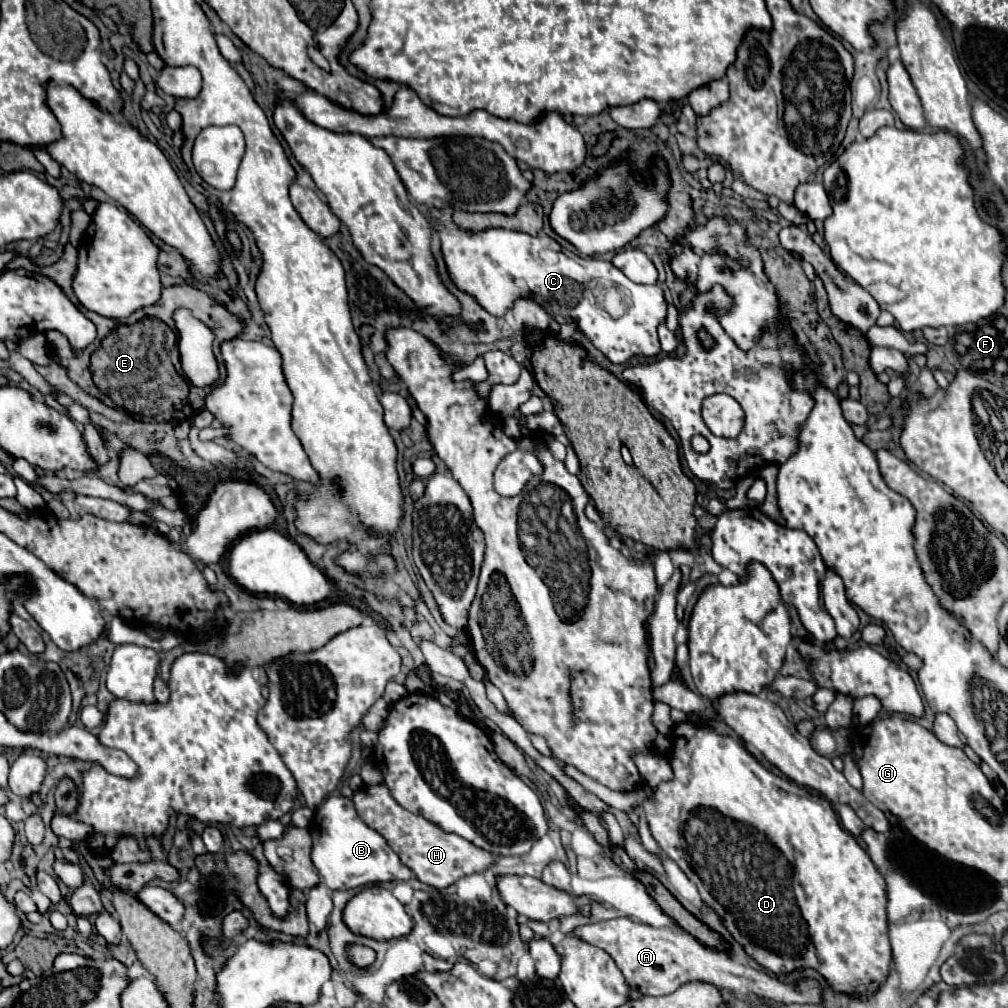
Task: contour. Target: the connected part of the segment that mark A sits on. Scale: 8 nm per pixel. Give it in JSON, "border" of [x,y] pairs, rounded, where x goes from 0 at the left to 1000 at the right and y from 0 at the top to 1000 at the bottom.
{"border":[[[616,910],[616,912],[604,912],[604,914],[594,914],[594,916],[584,916],[584,918],[572,920],[568,924],[568,928],[586,938],[600,941],[610,951],[612,959],[618,963],[626,981],[636,983],[638,987],[662,987],[680,975],[695,973],[695,975],[707,975],[713,981],[721,981],[721,983],[733,983],[739,979],[751,989],[769,991],[779,997],[783,997],[783,995],[813,995],[814,993],[814,981],[805,971],[797,973],[791,979],[783,979],[775,971],[767,969],[759,963],[751,963],[733,953],[727,953],[721,945],[703,941],[703,939],[695,938],[693,934],[689,934],[688,930],[680,930],[662,920],[650,922],[650,920],[630,916],[622,910]]]}

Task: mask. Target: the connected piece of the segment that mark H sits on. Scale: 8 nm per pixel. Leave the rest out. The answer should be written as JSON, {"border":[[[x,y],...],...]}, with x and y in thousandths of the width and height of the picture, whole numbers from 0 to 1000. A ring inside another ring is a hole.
{"border":[[[380,777],[378,779],[360,779],[356,785],[352,785],[350,797],[352,797],[356,811],[368,822],[376,824],[384,832],[384,836],[396,848],[396,852],[422,878],[428,878],[432,882],[445,880],[447,876],[451,876],[453,872],[457,872],[461,868],[479,866],[491,854],[489,846],[483,846],[483,844],[471,840],[469,836],[465,836],[463,832],[459,832],[451,826],[443,826],[436,818],[424,814],[422,811],[400,803],[386,789],[386,783]]]}

